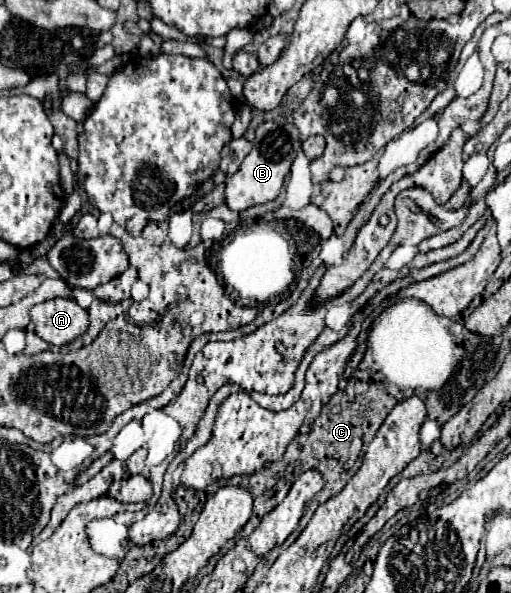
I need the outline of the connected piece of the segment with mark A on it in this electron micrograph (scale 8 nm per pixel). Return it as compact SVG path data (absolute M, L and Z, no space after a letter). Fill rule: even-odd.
M54 298L32 306L30 318L36 334L50 344L62 346L84 334L88 328L88 314L72 298Z

